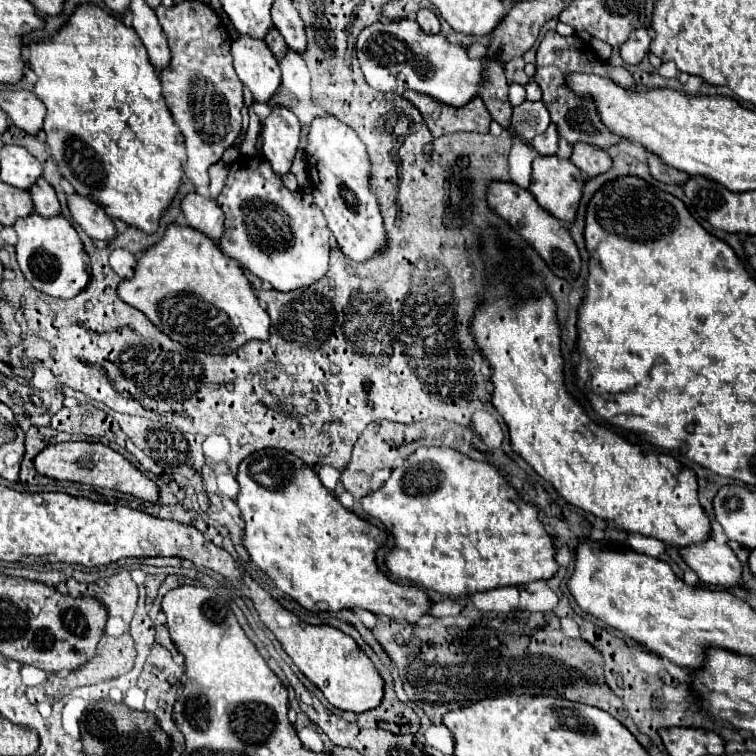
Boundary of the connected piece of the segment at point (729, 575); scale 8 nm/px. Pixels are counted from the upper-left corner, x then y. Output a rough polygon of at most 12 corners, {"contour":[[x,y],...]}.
{"contour":[[714,539],[680,549],[712,587],[740,587],[742,565]]}

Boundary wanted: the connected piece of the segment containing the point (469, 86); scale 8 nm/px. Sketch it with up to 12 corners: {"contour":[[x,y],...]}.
{"contour":[[376,21],[356,43],[366,83],[462,107],[482,63],[416,21]]}

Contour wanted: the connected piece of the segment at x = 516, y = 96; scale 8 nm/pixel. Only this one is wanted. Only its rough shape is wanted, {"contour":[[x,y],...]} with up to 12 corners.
{"contour":[[510,85],[508,99],[512,105],[520,105],[526,99],[524,87]]}

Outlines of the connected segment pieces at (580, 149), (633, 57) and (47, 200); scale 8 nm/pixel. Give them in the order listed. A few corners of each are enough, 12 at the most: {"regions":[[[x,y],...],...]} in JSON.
{"regions":[[[588,143],[572,145],[570,161],[588,177],[612,167],[604,149]],[[632,31],[620,47],[624,63],[638,65],[646,57],[650,33]],[[44,177],[28,193],[36,213],[60,213],[54,189]]]}

